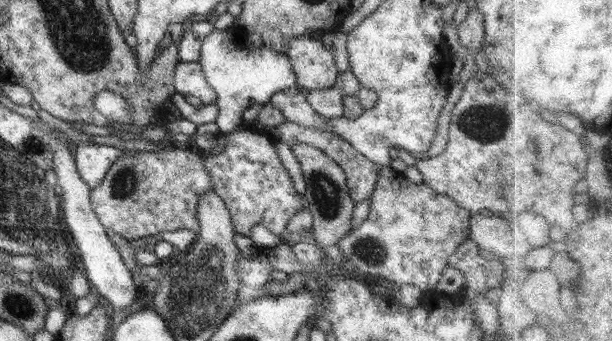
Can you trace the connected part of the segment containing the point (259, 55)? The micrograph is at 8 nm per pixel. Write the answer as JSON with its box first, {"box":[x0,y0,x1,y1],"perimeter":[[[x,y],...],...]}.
{"box":[198,28,297,134],"perimeter":[[[237,28],[215,29],[202,40],[198,62],[207,82],[215,90],[218,118],[215,123],[220,134],[233,131],[242,122],[242,113],[250,106],[249,100],[265,105],[275,93],[297,85],[295,70],[285,52],[254,42]]]}

